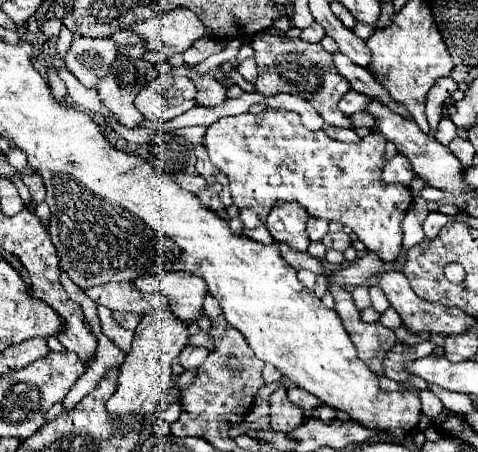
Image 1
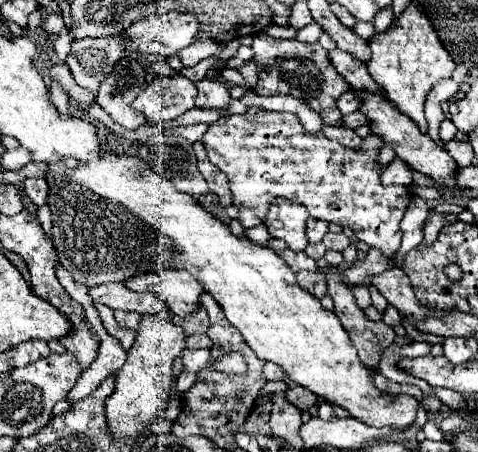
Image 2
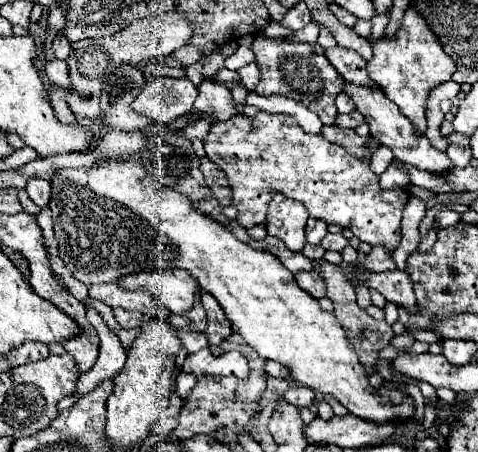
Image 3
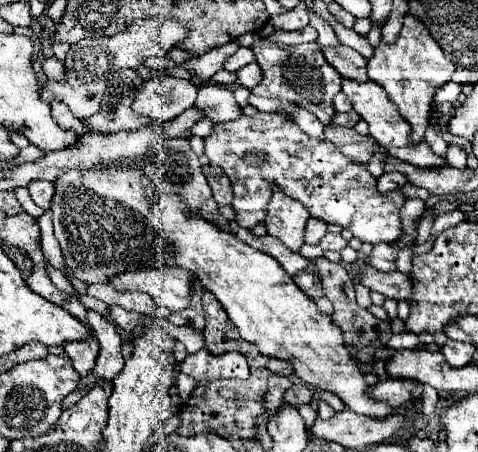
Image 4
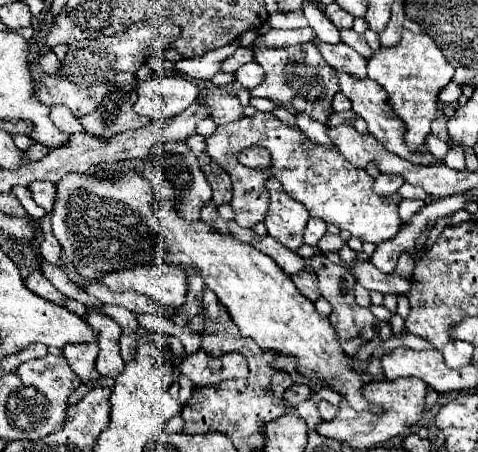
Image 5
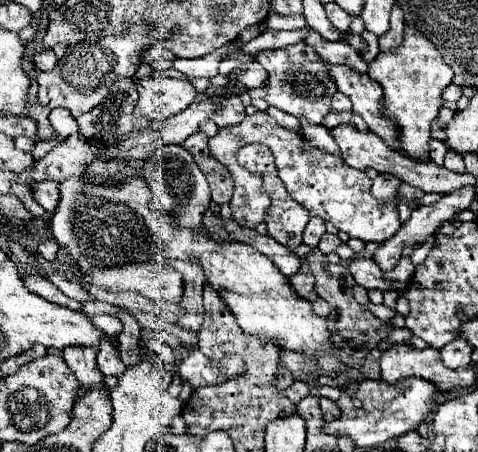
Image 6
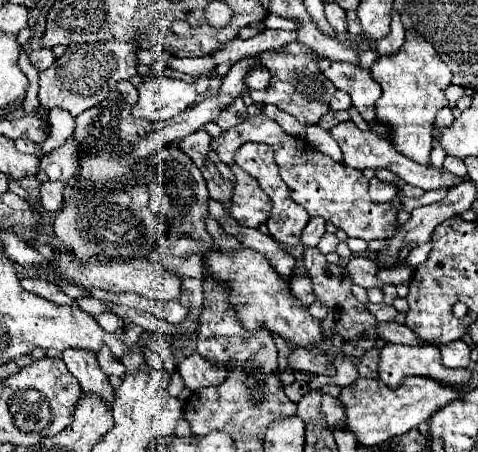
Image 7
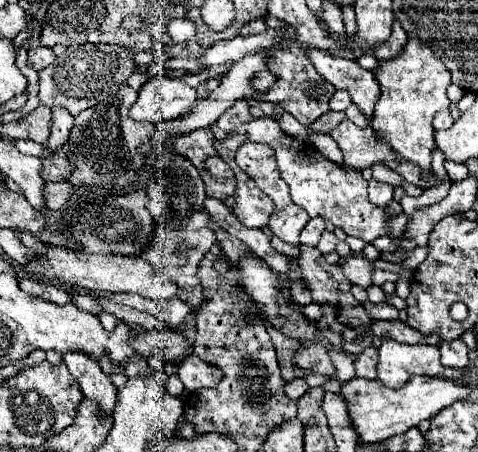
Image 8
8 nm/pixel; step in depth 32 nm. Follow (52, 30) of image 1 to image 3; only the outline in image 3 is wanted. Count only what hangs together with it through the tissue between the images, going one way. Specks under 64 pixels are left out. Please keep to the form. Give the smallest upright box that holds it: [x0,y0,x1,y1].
[48,4,64,32]

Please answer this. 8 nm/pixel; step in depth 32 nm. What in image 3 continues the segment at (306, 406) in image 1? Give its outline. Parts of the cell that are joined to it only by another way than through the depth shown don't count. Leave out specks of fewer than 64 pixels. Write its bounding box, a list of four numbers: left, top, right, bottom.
[284,386,316,408]

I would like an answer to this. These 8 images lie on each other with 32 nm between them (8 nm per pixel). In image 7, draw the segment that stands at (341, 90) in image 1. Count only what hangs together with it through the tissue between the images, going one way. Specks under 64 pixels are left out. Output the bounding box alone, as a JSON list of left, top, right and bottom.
[252,42,336,124]

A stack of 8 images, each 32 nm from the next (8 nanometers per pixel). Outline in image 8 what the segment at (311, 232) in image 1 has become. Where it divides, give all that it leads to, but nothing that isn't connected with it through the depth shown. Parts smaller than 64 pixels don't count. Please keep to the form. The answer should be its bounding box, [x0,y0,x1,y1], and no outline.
[300,218,324,246]

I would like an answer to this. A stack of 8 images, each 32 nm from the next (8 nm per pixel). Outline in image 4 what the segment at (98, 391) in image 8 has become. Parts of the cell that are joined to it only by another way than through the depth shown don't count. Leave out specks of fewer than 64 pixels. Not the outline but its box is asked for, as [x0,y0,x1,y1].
[64,332,98,376]

